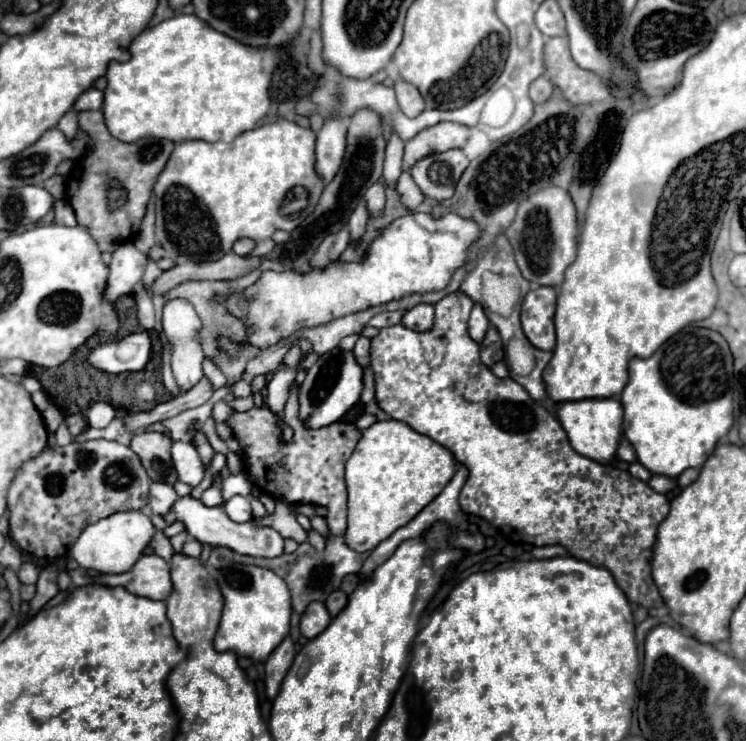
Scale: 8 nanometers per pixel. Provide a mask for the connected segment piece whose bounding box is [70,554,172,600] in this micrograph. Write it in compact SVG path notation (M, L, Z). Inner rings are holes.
M142 556L136 566L124 574L88 574L82 568L70 572L74 586L86 586L92 582L106 586L122 586L136 596L144 596L150 600L166 600L172 592L170 566L160 556Z

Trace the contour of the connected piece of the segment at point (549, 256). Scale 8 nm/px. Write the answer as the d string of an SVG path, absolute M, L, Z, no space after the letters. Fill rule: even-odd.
M542 188L536 196L528 196L516 212L512 228L506 238L514 246L516 264L528 282L544 286L558 286L564 280L564 270L576 260L576 238L578 238L578 216L574 202L564 188Z

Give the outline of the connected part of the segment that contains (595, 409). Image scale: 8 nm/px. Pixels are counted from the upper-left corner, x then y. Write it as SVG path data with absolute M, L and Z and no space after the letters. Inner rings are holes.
M586 398L586 400L572 400L572 402L558 402L556 414L560 426L566 430L566 436L572 448L596 462L608 464L616 456L620 430L622 430L622 404L614 398Z

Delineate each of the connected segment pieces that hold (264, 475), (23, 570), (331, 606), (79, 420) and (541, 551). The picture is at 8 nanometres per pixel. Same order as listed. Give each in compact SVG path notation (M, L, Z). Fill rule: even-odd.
M294 382L290 386L290 396L284 404L284 414L278 416L274 414L268 404L264 406L252 406L248 412L236 412L232 410L230 418L226 420L226 424L232 428L234 438L240 442L242 452L244 452L244 466L248 472L248 478L252 480L252 484L264 492L270 494L278 500L286 500L288 504L316 504L316 506L324 506L328 510L328 514L324 516L330 532L334 536L344 536L346 532L346 482L344 482L344 464L350 458L356 442L360 440L362 432L356 428L356 424L352 422L334 422L328 424L324 428L308 428L298 416L298 384ZM290 426L294 428L294 436L290 442L284 440L282 436L282 428Z
M24 562L18 570L18 578L22 584L36 584L38 580L38 568L32 562Z
M342 590L332 592L332 596L328 596L328 600L326 600L326 608L328 608L328 612L330 612L332 618L334 618L346 604L348 604L348 596L346 596Z
M74 414L74 416L68 416L68 418L66 418L66 422L68 422L68 428L70 428L72 436L80 434L80 432L82 432L82 430L88 426L88 422L86 422L86 418L84 418L82 414Z
M540 546L540 548L532 548L532 556L538 560L554 558L554 556L566 556L566 550L562 546Z

